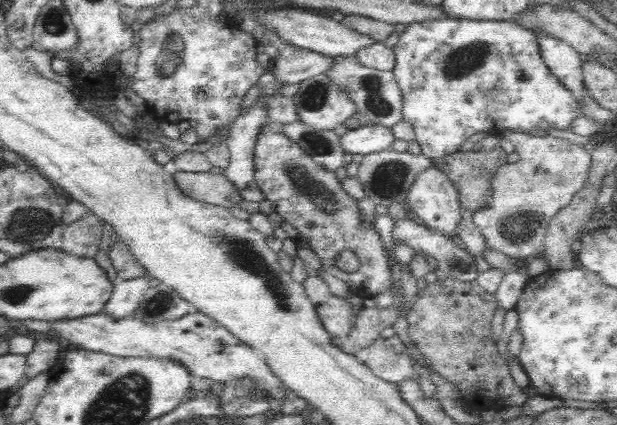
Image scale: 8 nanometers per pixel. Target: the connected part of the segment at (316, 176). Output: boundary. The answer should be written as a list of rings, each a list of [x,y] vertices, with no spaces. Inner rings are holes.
[[[268,124],[256,142],[253,164],[254,182],[264,193],[266,205],[274,208],[284,222],[298,230],[300,243],[318,255],[324,272],[340,278],[351,290],[365,287],[370,297],[391,289],[393,275],[381,236],[371,224],[362,221],[358,201],[344,191],[335,172],[327,172],[315,164],[309,154],[284,133],[273,134]],[[345,251],[354,253],[359,260],[358,268],[352,274],[342,272],[334,263]]]

